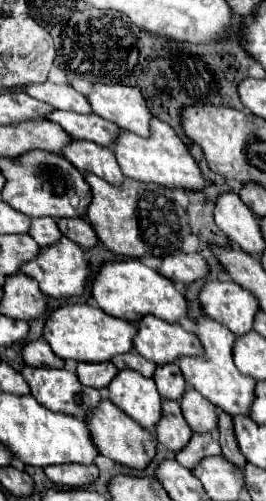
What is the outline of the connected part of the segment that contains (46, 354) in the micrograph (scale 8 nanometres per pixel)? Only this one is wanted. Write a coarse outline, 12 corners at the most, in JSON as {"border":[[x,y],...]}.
{"border":[[44,340],[26,342],[28,366],[64,366]]}

